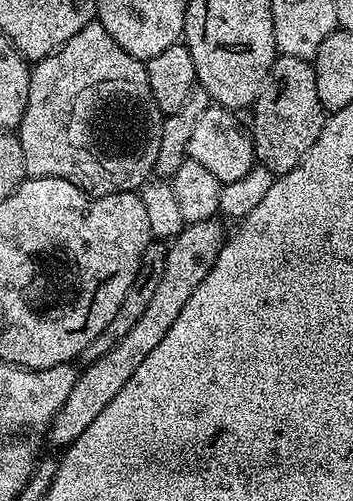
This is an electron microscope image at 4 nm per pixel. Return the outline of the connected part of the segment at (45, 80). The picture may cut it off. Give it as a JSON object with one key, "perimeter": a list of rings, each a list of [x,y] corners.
{"perimeter":[[[93,21],[78,33],[74,33],[74,37],[70,37],[70,41],[63,43],[51,55],[47,55],[44,59],[35,60],[31,72],[30,97],[26,101],[26,113],[22,117],[18,128],[22,157],[26,157],[26,176],[34,179],[38,177],[58,177],[70,181],[86,192],[98,195],[107,195],[113,191],[139,192],[140,188],[149,182],[150,176],[156,170],[158,145],[162,141],[162,125],[165,116],[154,101],[154,93],[150,93],[147,66],[130,53],[126,53],[126,49],[122,49],[122,45],[118,45],[118,41],[114,41],[114,37],[110,37],[110,33],[106,33],[106,29],[99,21]]]}

